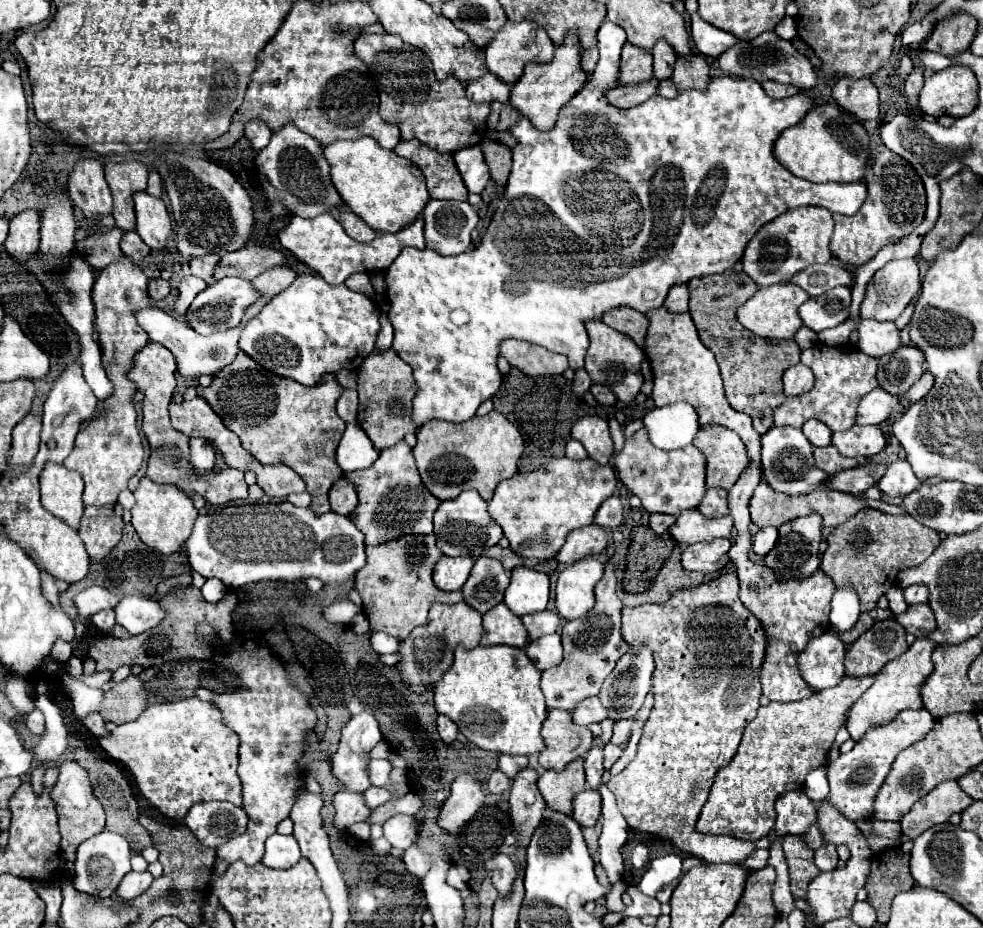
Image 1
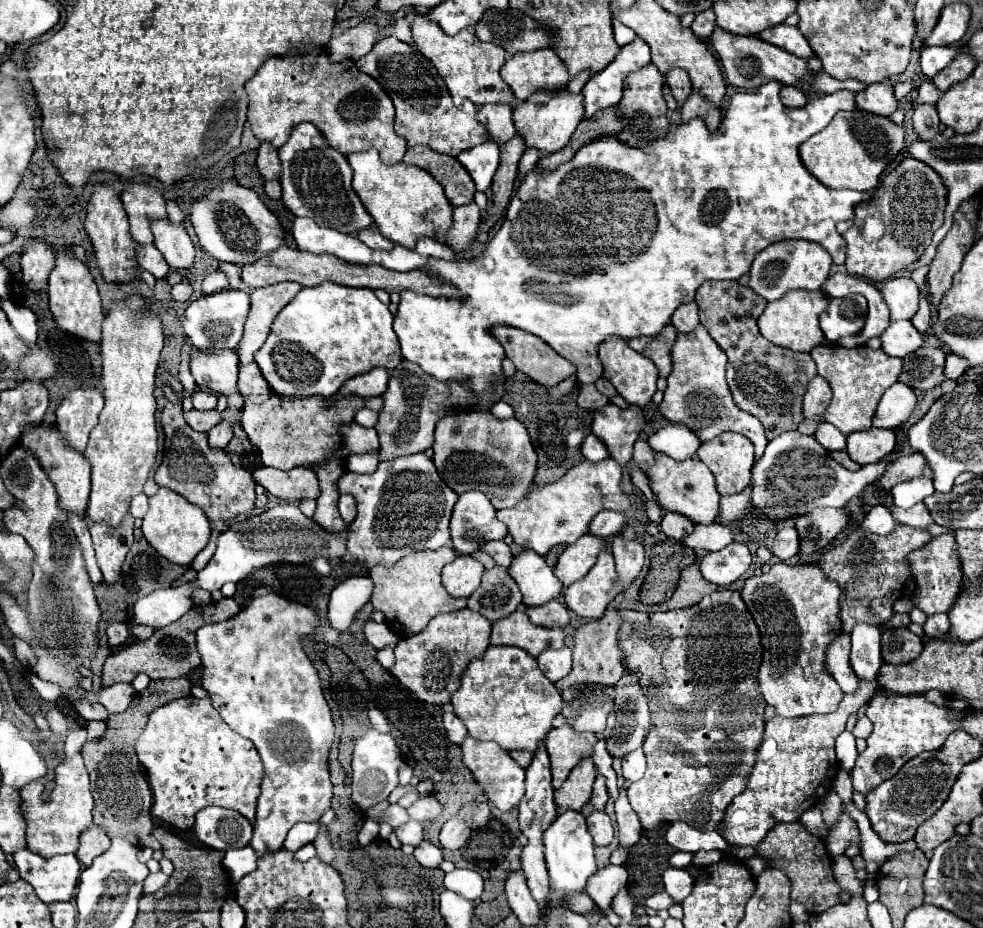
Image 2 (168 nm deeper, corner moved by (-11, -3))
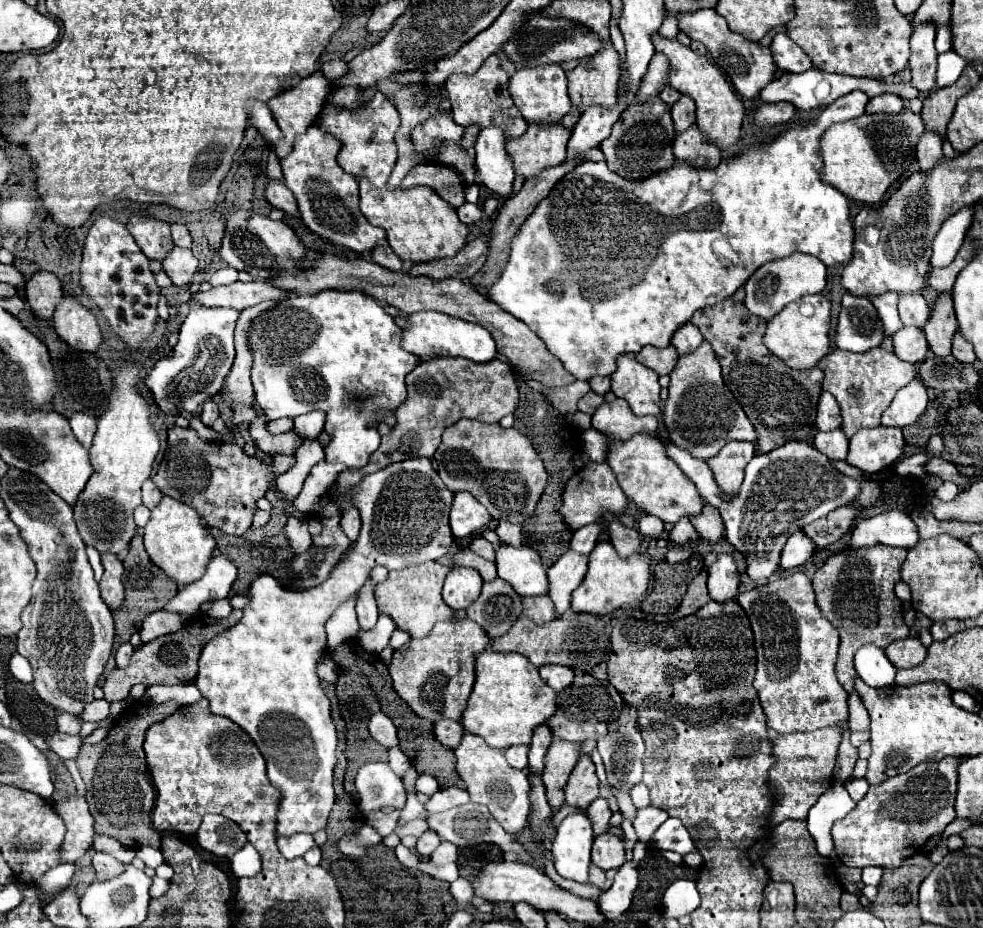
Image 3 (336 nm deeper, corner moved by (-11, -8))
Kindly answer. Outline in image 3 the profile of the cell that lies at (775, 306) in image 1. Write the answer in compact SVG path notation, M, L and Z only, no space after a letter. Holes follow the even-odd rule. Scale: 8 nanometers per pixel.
M823 294L803 296L787 304L779 314L775 314L767 322L763 342L787 366L797 370L813 368L829 352L829 312L831 312L831 302Z

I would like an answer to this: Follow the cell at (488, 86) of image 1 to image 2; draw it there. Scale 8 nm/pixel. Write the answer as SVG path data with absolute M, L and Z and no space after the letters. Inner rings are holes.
M483 105L477 113L479 123L485 125L487 133L489 133L489 141L503 145L507 143L511 137L515 137L515 127L511 121L513 109L509 105Z

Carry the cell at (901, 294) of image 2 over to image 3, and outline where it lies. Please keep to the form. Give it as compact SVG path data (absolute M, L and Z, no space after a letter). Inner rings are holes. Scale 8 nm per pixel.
M919 292L899 296L899 316L903 324L923 328L929 314L931 314L931 308Z

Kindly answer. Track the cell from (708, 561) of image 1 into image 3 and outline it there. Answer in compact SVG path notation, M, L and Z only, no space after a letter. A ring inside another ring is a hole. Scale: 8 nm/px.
M717 554L717 560L711 564L709 568L709 596L715 602L725 602L737 596L737 588L739 588L739 570L737 570L737 562L731 554Z

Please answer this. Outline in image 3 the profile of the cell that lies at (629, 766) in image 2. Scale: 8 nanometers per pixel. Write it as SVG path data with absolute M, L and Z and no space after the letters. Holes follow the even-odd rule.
M637 782L635 788L631 788L631 798L633 798L635 808L649 806L649 788L643 782Z

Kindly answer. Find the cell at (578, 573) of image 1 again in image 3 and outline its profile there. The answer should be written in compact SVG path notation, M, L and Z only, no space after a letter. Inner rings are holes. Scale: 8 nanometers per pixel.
M599 542L589 554L589 570L585 574L585 580L571 596L571 610L597 616L611 614L613 610L623 608L645 594L649 586L649 574L649 556L645 552L631 558L619 558L611 542Z

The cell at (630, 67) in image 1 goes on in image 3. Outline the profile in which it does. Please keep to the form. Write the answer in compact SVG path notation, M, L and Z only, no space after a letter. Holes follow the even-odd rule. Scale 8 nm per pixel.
M659 96L643 102L643 104L631 104L621 114L619 122L613 124L611 136L603 140L601 152L605 154L607 164L613 172L623 174L623 178L647 178L647 174L655 174L659 170L665 170L667 166L673 166L673 138L675 128L671 120L671 108L661 102Z

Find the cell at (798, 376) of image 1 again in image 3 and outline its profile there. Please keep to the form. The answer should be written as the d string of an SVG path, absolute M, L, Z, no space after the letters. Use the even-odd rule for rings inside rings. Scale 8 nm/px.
M821 392L819 406L817 406L817 418L815 418L817 430L829 432L833 428L839 428L839 404L829 392Z

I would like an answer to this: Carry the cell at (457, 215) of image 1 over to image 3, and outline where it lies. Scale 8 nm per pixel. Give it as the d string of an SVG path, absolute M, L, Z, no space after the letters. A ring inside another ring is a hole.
M465 202L465 204L457 210L457 214L459 214L459 220L461 220L463 224L473 224L473 222L477 222L477 220L481 218L479 206L477 206L477 204L469 204L469 202Z

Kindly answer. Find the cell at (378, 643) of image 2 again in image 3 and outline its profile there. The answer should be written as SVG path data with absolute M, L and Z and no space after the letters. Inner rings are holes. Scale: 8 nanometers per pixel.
M367 582L361 590L359 590L359 600L357 600L357 618L359 618L359 626L361 630L371 630L377 624L377 604L375 604L375 596L373 596L373 586Z

